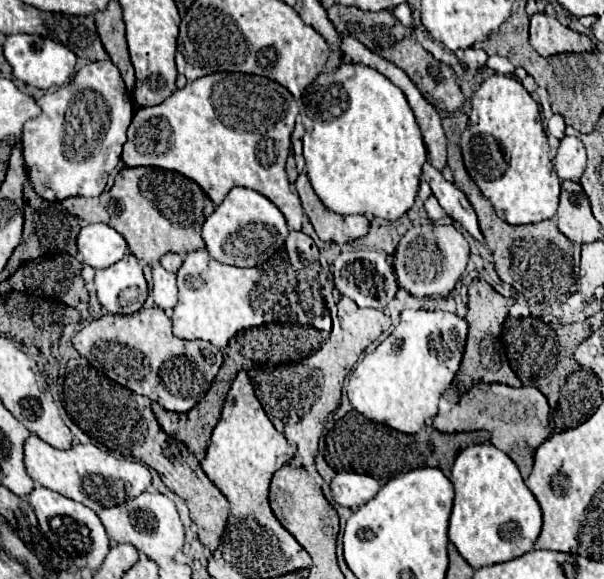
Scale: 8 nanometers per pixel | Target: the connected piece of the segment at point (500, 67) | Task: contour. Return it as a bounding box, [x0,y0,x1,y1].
[486,56,516,74]

